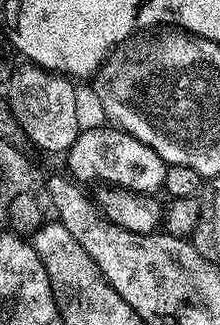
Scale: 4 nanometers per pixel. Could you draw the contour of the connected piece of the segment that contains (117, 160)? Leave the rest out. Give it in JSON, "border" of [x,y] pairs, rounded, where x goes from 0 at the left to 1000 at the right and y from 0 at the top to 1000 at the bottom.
{"border":[[[514,382],[359,397],[345,431],[295,465],[300,511],[359,563],[427,560],[609,585],[632,597],[714,600],[741,582],[759,502],[673,443],[636,443],[618,418],[541,400]]]}

